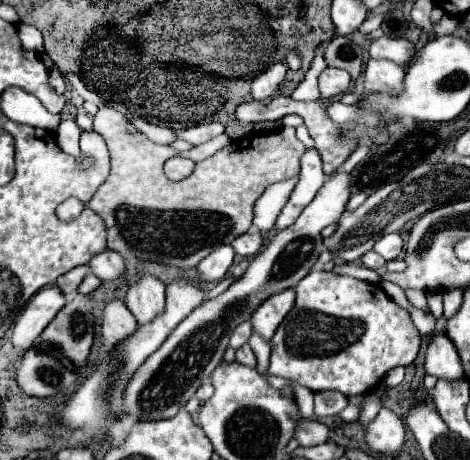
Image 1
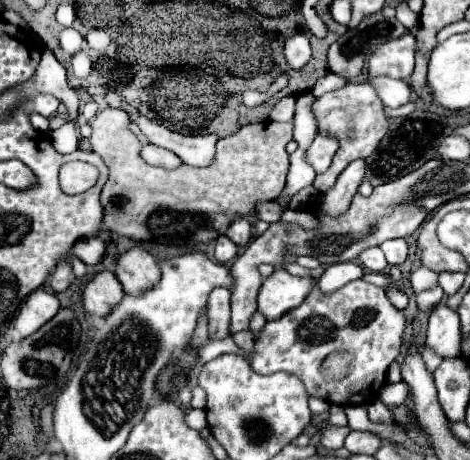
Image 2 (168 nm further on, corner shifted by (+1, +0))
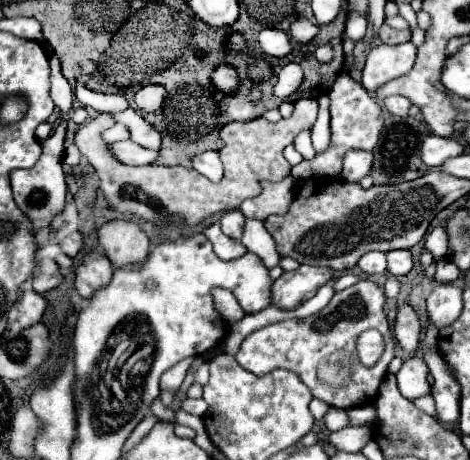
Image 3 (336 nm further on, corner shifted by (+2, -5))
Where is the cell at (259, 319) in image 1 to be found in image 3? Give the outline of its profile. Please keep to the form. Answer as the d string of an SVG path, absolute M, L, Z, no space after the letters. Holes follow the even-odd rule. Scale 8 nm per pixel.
M299 266L293 272L283 272L283 276L279 280L275 280L273 284L273 292L271 292L271 304L291 310L295 306L299 306L301 302L313 298L317 294L317 290L325 284L333 280L333 270L325 268L325 266Z

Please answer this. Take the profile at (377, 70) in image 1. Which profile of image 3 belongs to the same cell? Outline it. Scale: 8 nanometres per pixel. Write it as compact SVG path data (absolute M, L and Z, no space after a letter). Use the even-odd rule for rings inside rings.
M389 96L389 98L385 98L383 104L385 104L385 108L387 108L391 114L401 116L401 118L405 118L407 112L409 112L409 108L411 108L411 102L409 102L405 96Z

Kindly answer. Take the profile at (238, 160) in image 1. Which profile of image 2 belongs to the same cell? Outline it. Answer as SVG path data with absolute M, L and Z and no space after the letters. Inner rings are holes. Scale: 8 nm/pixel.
M106 107L90 121L90 127L92 151L96 151L110 169L110 177L100 193L106 229L140 243L154 241L164 245L186 245L188 249L212 243L218 235L226 233L238 217L258 215L258 203L278 197L284 189L288 171L286 143L292 141L294 133L292 123L264 121L244 125L234 135L218 141L212 165L182 165L168 171L148 165L140 157L142 145L128 129L128 115L124 111Z

